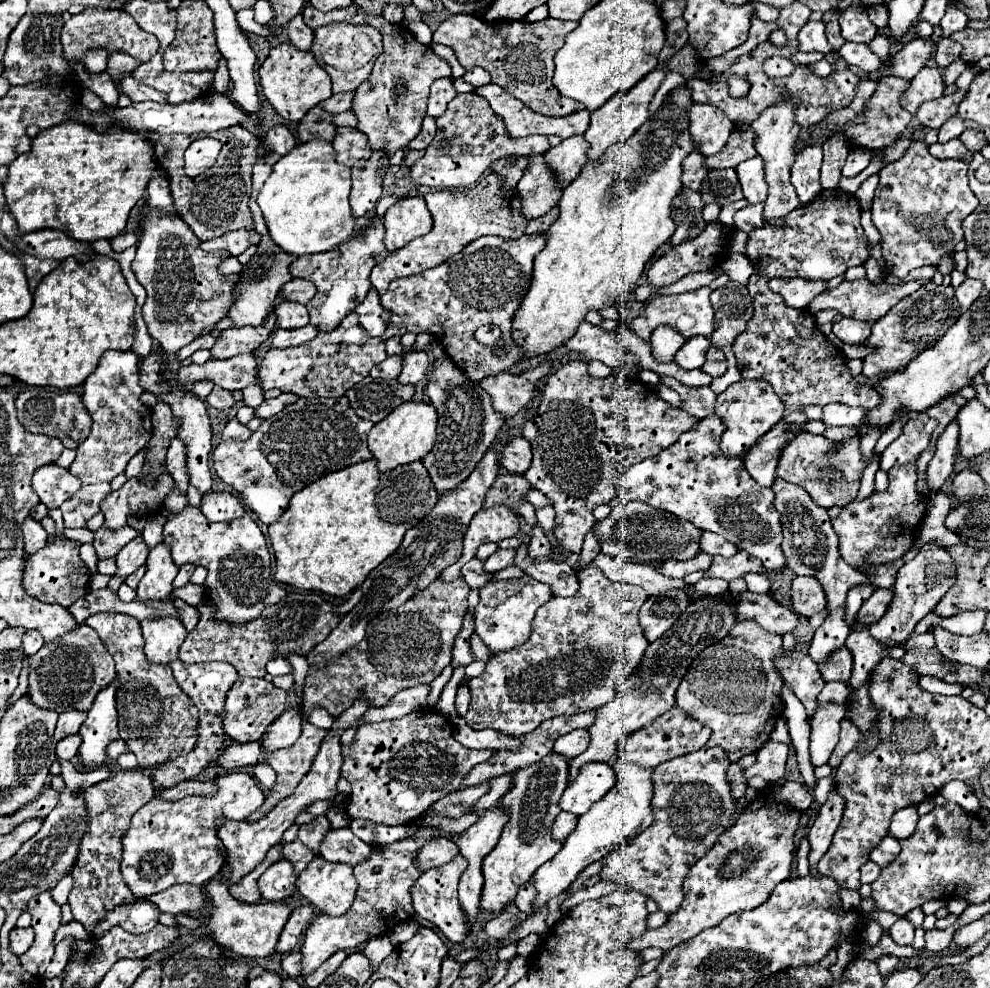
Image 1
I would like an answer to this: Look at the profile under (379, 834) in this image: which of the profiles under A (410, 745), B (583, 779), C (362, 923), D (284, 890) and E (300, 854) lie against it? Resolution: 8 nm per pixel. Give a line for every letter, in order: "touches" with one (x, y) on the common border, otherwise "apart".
A: touches (379, 822)
B: apart
C: touches (396, 840)
D: apart
E: apart

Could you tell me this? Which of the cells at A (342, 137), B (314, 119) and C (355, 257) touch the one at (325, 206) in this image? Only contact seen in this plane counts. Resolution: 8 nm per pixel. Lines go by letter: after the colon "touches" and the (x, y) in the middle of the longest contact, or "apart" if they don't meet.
A: touches (336, 159)
B: touches (315, 138)
C: touches (315, 253)

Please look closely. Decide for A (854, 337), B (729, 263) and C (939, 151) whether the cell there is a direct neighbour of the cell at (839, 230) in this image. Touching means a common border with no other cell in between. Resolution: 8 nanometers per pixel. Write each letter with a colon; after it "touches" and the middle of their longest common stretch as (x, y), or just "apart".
A: apart
B: touches (750, 262)
C: apart

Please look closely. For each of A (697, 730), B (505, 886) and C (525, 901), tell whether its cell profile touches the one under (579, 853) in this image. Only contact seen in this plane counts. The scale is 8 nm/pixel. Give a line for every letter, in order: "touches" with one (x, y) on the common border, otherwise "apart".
A: touches (637, 763)
B: touches (546, 862)
C: touches (536, 895)

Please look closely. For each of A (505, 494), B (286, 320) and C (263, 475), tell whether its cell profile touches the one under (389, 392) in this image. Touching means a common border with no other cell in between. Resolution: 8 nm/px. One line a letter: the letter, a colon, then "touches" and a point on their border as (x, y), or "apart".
A: apart
B: apart
C: touches (355, 412)

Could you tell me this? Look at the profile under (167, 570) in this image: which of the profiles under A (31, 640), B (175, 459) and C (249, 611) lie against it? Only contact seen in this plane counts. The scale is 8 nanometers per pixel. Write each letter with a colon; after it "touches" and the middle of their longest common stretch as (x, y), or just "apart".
A: apart
B: apart
C: touches (170, 553)

